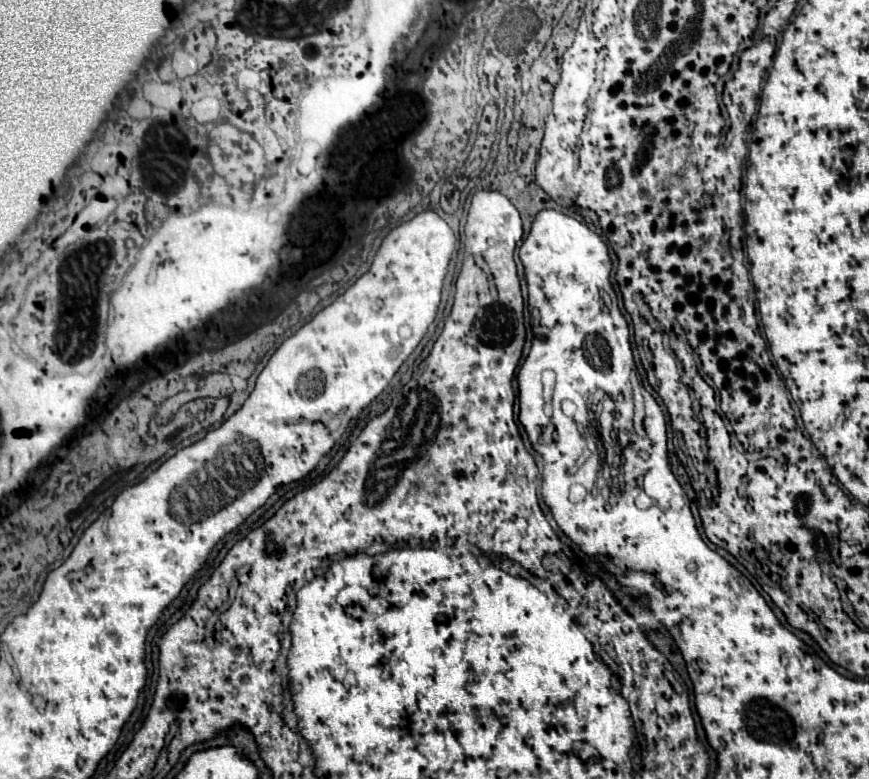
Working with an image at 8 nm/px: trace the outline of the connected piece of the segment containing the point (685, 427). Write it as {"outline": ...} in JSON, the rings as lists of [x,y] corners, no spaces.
{"outline":[[[671,418],[670,425],[675,432],[679,432],[683,435],[689,434],[690,432],[695,432],[699,434],[701,429],[701,424],[696,418]]]}

